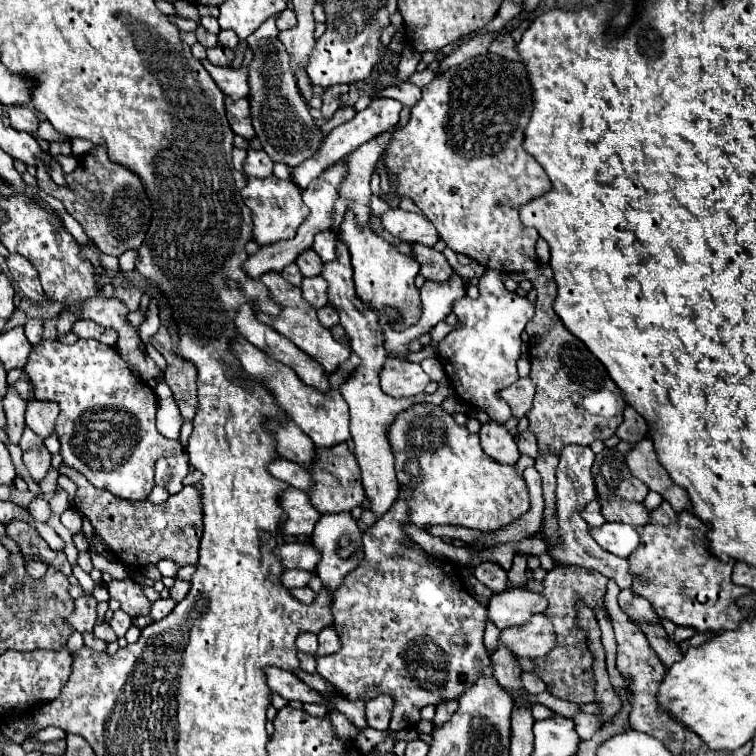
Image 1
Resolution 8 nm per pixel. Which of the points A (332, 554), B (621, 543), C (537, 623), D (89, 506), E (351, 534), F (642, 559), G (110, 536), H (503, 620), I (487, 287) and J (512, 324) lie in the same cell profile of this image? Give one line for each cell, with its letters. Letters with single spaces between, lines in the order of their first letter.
A E
B
C
D G
F
H
I J

